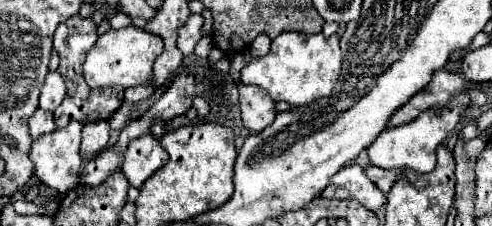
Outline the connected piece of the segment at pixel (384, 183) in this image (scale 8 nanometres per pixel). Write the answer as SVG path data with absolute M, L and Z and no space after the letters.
M367 166L365 170L365 176L377 184L379 190L383 190L383 194L387 194L395 182L395 172L391 170L383 170L383 168L377 168L377 166Z

